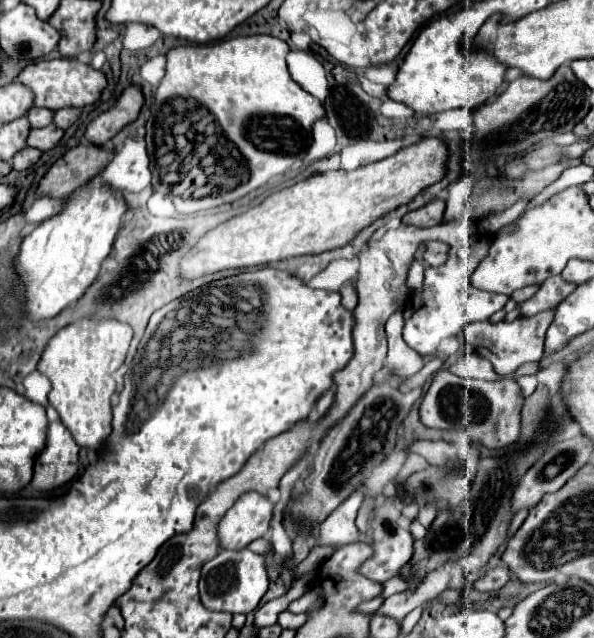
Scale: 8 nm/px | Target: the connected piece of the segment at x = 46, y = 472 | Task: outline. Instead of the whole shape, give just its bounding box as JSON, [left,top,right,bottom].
[33,420,79,490]

